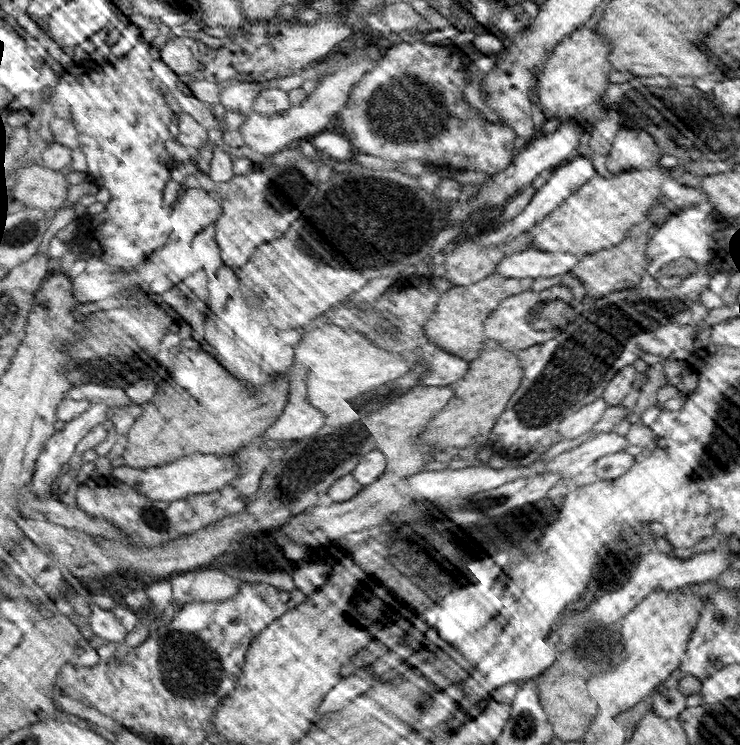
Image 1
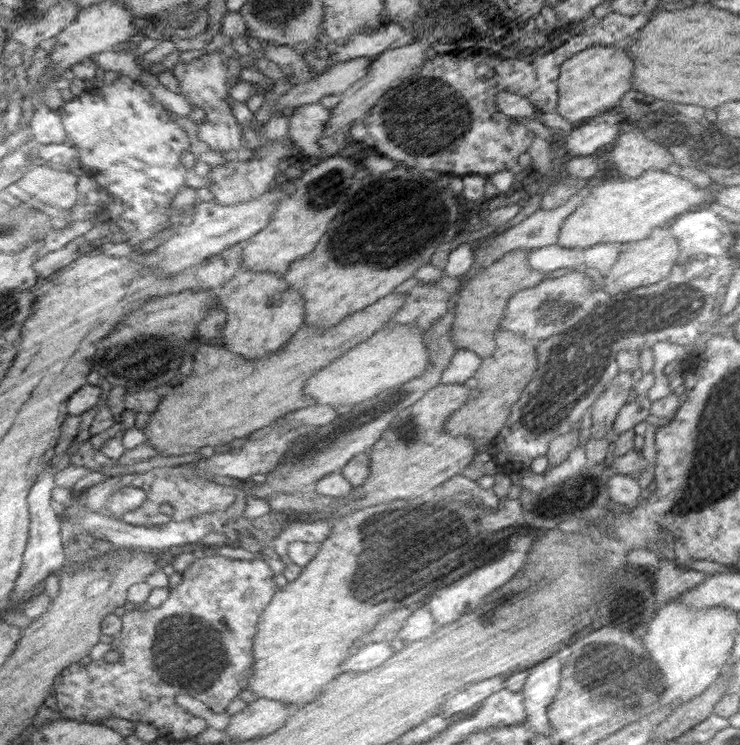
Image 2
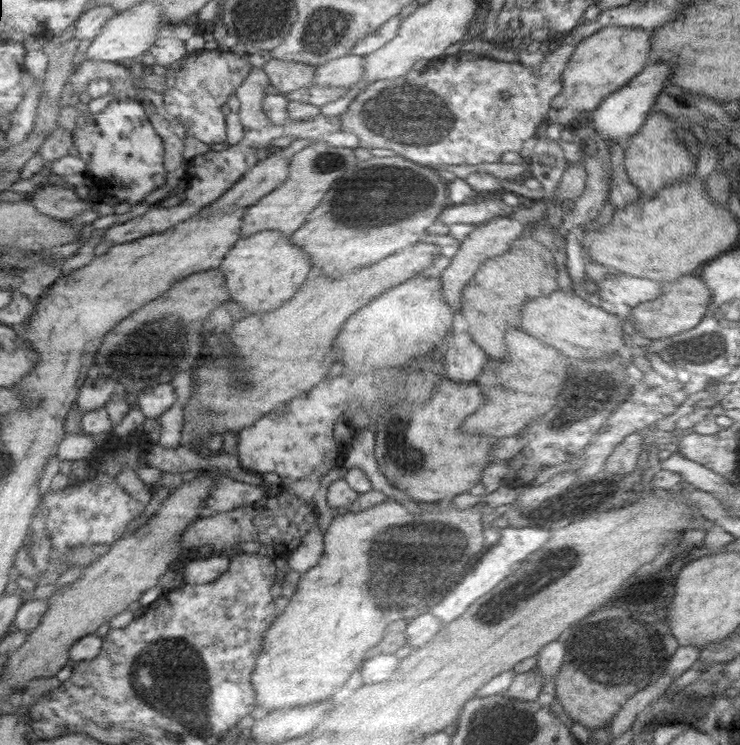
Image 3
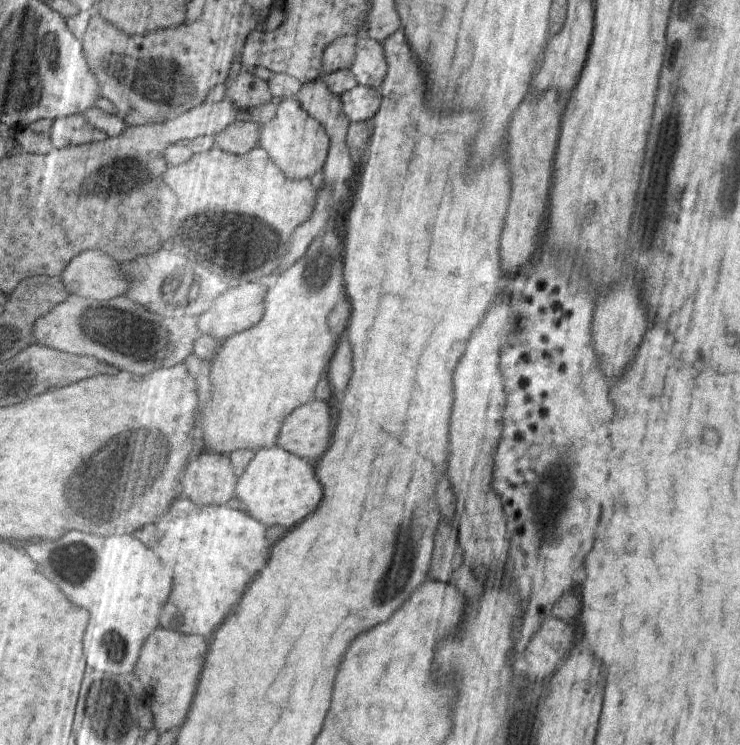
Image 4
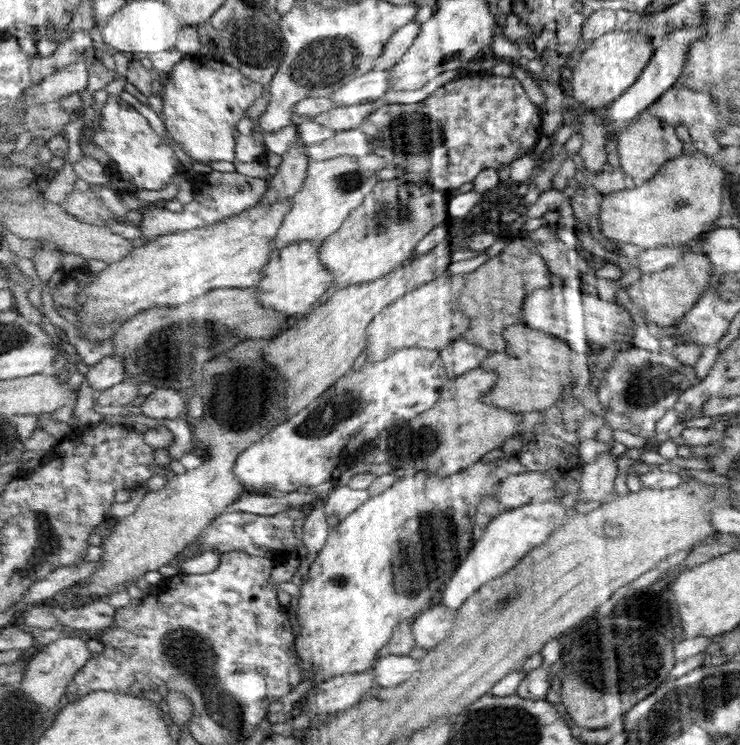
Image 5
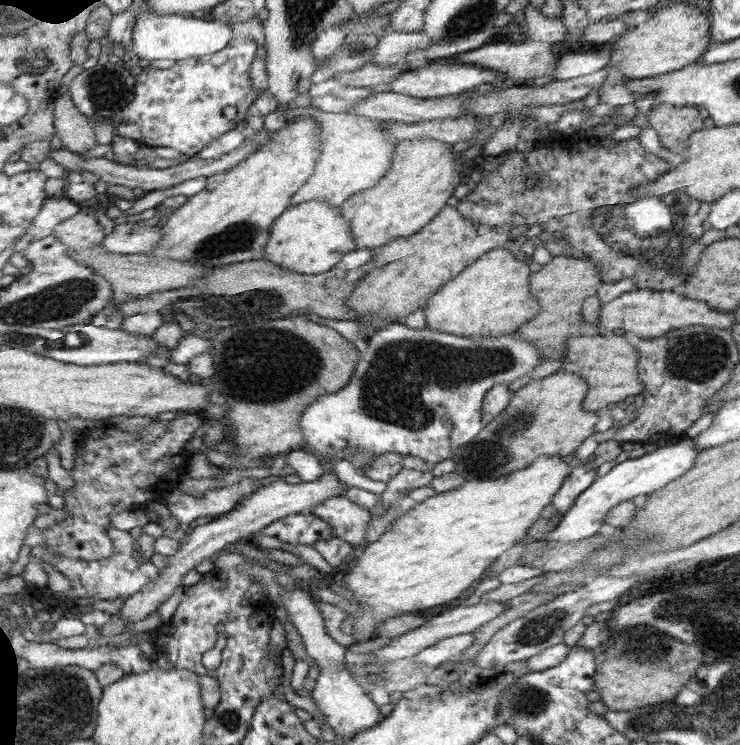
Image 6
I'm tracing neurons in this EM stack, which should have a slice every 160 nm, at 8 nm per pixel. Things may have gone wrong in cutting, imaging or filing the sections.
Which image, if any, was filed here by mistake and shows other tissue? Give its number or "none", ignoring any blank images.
4

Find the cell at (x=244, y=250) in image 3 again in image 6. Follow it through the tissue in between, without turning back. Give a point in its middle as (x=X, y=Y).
(x=309, y=238)

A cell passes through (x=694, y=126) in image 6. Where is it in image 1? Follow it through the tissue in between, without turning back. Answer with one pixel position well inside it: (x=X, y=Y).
(x=632, y=150)

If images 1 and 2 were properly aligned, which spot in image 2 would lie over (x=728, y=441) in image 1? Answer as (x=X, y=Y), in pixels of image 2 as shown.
(x=716, y=463)

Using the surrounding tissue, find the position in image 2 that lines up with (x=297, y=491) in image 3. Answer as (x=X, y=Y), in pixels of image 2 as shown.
(x=289, y=492)

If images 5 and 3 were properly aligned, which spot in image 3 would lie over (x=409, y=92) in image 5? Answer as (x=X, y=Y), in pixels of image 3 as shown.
(x=406, y=75)

